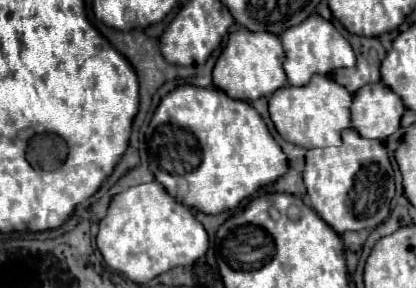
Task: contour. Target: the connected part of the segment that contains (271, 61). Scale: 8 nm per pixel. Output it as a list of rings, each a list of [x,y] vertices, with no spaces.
[[[238,29],[230,33],[222,55],[214,65],[214,87],[222,89],[232,99],[256,101],[258,97],[268,97],[288,83],[284,73],[284,49],[276,35],[272,33],[250,33],[248,29]]]

